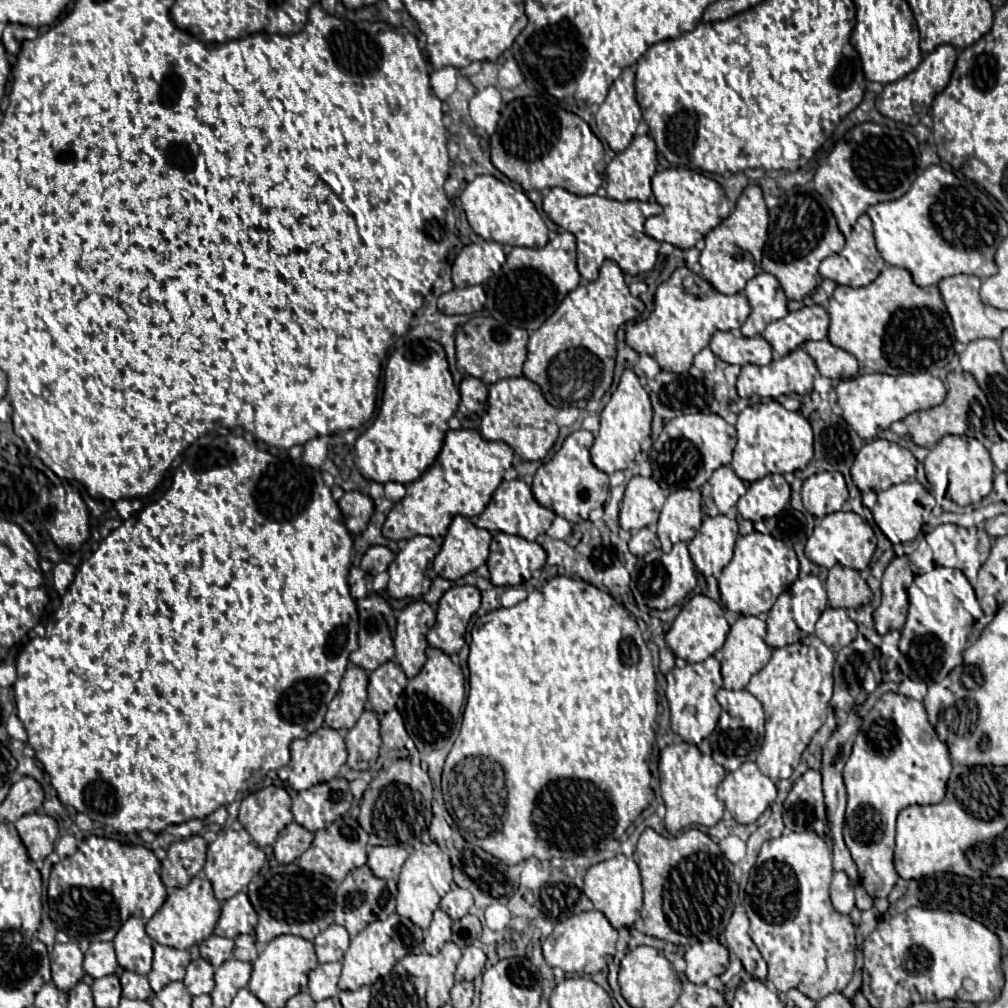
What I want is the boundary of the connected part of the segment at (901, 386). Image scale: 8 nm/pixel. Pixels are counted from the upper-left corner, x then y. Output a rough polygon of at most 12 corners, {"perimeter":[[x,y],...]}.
{"perimeter":[[929,373],[843,379],[841,417],[877,437],[947,393]]}

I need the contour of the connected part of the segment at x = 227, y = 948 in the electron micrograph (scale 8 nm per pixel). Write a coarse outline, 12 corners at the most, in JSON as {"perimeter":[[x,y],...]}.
{"perimeter":[[211,935],[199,945],[213,967],[233,957],[233,939]]}

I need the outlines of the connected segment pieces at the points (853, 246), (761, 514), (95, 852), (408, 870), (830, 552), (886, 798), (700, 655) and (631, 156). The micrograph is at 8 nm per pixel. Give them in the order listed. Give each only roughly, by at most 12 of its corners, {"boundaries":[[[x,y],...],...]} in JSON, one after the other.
{"boundaries":[[[861,215],[845,247],[819,273],[839,285],[865,287],[885,261]],[[783,475],[749,483],[737,511],[749,521],[787,507],[791,487]],[[87,835],[53,865],[49,917],[113,941],[167,891],[151,849]],[[413,851],[397,913],[427,929],[453,881],[449,855]],[[853,511],[825,515],[805,543],[815,565],[861,571],[875,533]],[[885,693],[843,769],[843,837],[887,897],[895,819],[945,797],[947,745],[921,701]],[[695,595],[665,641],[687,663],[723,647],[729,623],[721,605]],[[635,135],[605,169],[617,201],[651,199],[657,149]]]}

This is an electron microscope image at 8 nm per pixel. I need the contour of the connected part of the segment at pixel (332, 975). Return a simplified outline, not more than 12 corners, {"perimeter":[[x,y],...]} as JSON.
{"perimeter":[[323,963],[309,973],[313,1001],[337,997],[341,963]]}

